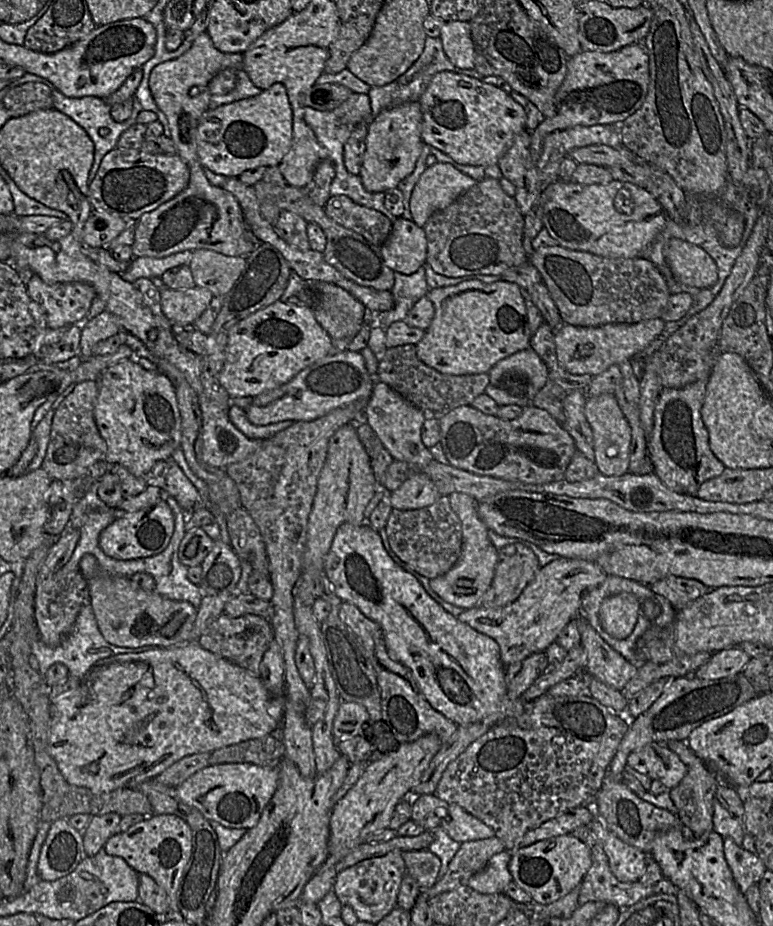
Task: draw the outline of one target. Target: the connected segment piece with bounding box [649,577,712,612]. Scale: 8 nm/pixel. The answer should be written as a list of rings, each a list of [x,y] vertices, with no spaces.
[[[677,577],[658,580],[649,587],[654,594],[669,600],[676,612],[712,590],[697,580]]]

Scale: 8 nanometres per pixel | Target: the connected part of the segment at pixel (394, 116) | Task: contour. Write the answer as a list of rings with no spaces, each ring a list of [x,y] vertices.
[[[408,102],[383,110],[362,123],[367,124],[366,150],[359,173],[364,187],[372,193],[386,193],[398,188],[414,171],[423,150],[420,102]]]

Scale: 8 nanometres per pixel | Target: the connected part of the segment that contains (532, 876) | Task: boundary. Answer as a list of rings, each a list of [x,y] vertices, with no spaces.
[[[569,834],[542,840],[510,852],[509,871],[513,882],[527,892],[535,904],[551,904],[566,896],[581,883],[592,865],[588,846]]]

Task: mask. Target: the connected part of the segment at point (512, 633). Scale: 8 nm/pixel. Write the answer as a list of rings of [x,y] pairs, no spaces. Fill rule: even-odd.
[[[561,557],[540,567],[533,581],[513,603],[500,608],[465,609],[457,619],[495,640],[501,661],[507,667],[534,653],[545,652],[556,642],[562,629],[581,613],[584,594],[606,578],[607,574],[594,562]]]

